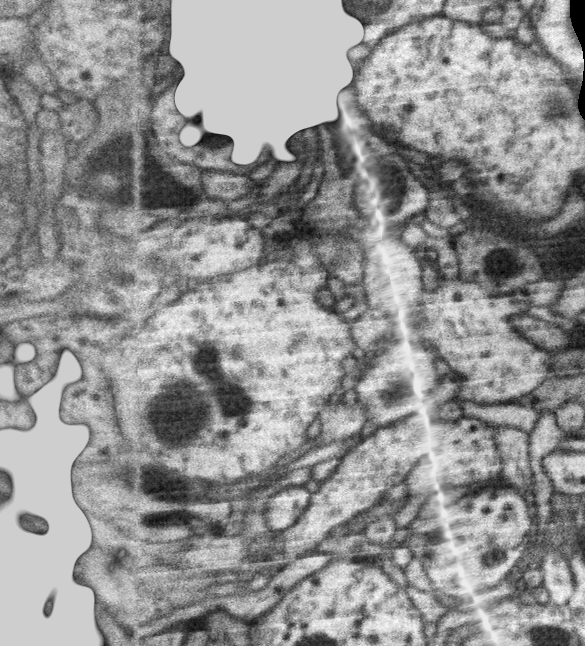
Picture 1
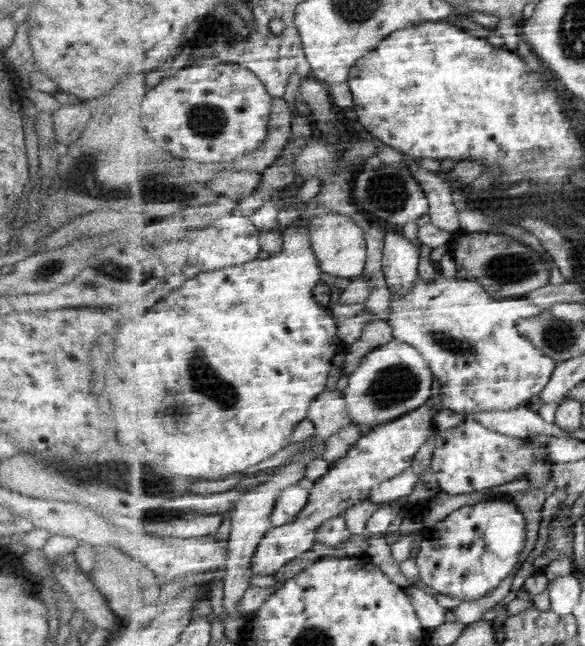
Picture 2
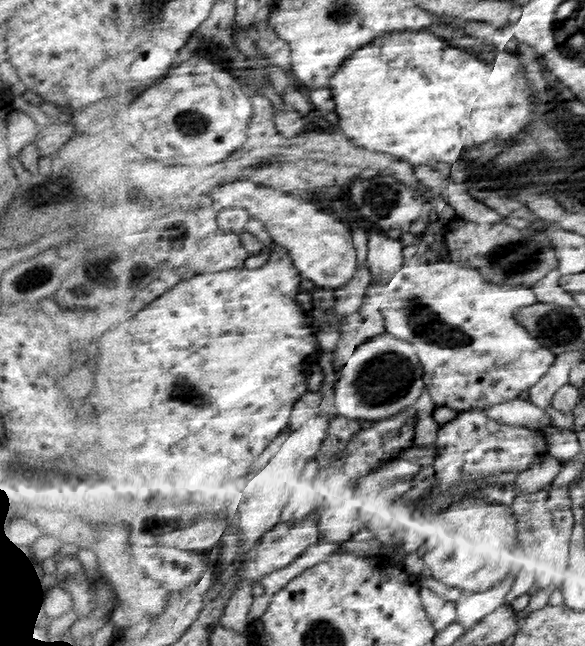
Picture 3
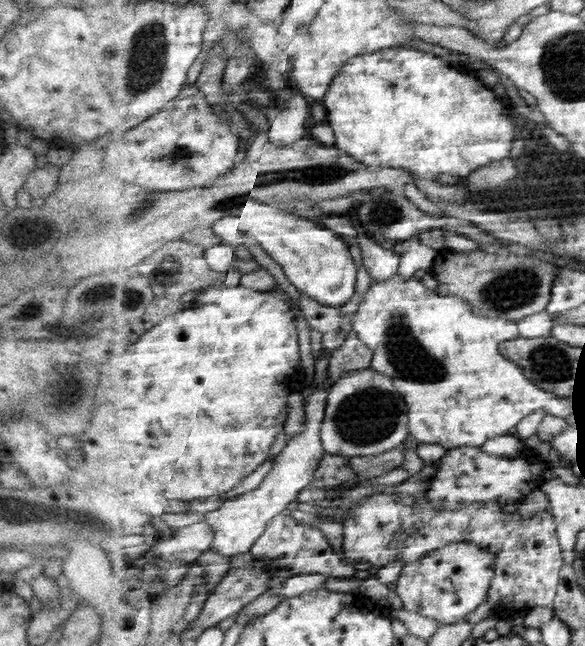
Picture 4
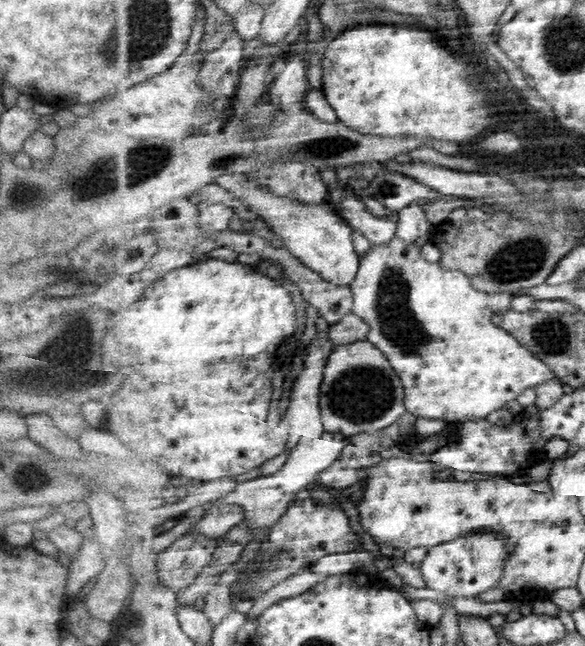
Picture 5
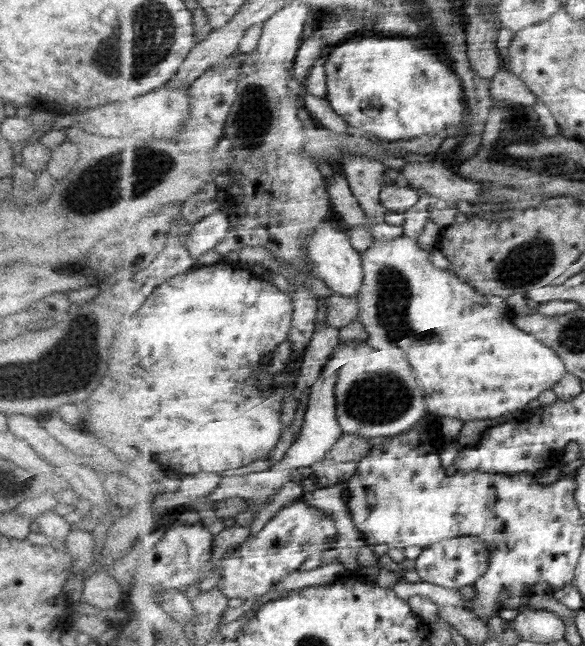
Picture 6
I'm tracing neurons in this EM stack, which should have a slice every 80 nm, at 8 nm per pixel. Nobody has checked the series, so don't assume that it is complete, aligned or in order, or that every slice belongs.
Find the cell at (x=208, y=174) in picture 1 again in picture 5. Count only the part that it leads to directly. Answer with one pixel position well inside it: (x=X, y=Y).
(x=319, y=237)

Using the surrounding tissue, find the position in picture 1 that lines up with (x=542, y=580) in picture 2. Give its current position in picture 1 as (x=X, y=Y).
(x=540, y=575)

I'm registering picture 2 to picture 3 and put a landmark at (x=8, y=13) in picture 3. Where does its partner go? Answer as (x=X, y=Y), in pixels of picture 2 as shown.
(x=20, y=5)

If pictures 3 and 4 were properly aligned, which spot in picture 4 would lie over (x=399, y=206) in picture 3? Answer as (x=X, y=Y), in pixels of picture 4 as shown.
(x=399, y=222)

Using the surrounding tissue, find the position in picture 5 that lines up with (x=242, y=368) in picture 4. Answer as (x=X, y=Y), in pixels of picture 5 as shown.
(x=241, y=342)

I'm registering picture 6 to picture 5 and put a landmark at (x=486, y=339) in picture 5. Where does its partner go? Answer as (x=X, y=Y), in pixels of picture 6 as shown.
(x=508, y=339)

